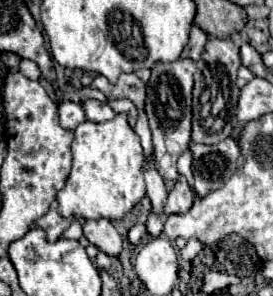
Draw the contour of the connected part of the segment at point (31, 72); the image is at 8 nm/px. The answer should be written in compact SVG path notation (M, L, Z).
M21 60L21 64L19 64L19 72L25 74L27 78L31 78L31 80L39 80L39 76L41 76L37 64L31 62L31 60Z

